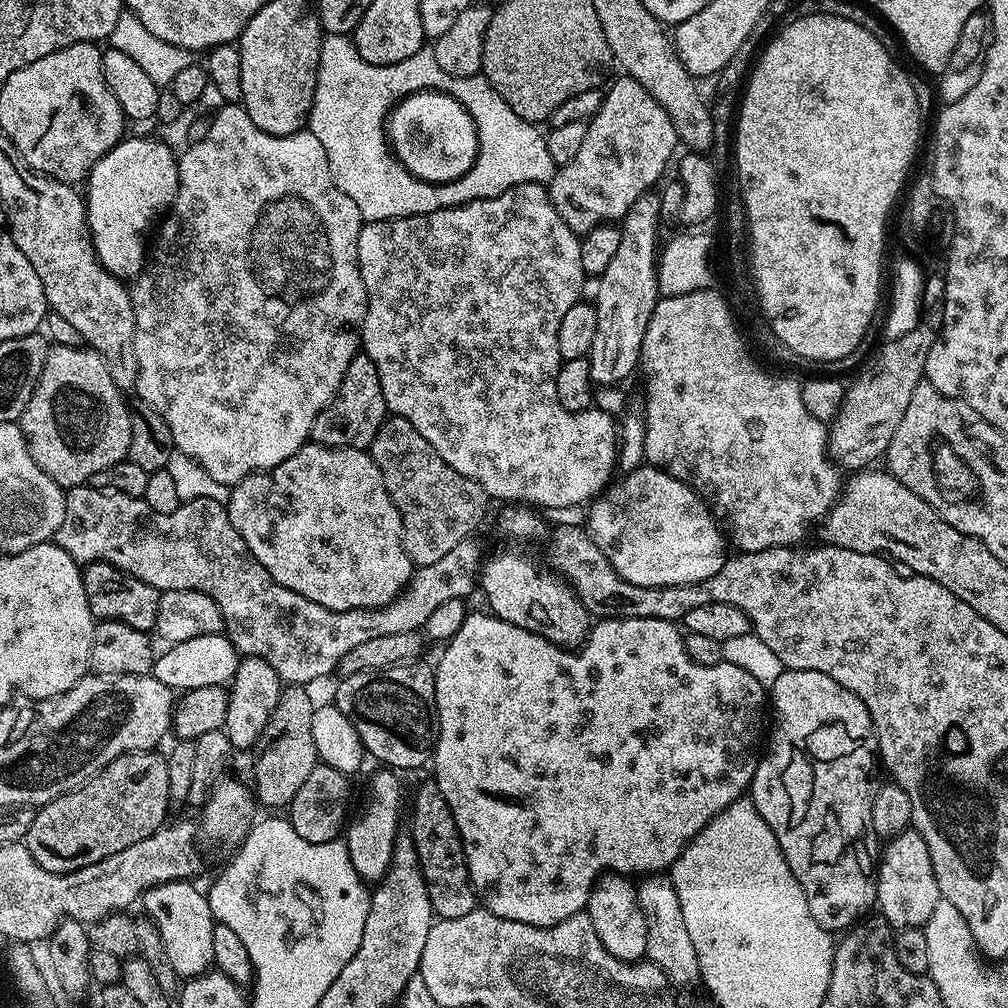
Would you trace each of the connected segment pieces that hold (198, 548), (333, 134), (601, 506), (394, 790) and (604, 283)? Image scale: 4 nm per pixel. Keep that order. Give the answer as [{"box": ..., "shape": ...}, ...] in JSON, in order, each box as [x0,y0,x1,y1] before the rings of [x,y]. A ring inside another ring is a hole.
[{"box":[54,486,482,686],"shape":[[[81,486],[79,488],[67,489],[64,501],[66,502],[66,514],[62,518],[62,526],[56,531],[54,543],[62,550],[66,550],[66,554],[70,554],[70,558],[74,558],[77,564],[87,566],[97,562],[101,564],[110,564],[119,572],[127,572],[129,576],[136,580],[146,582],[150,586],[154,586],[159,592],[169,592],[170,590],[198,590],[202,594],[206,594],[210,598],[214,598],[214,602],[222,610],[222,618],[224,619],[224,632],[228,636],[230,642],[236,647],[241,657],[257,656],[266,662],[270,662],[270,666],[274,666],[274,670],[280,675],[281,681],[288,686],[308,686],[311,680],[320,680],[323,676],[328,676],[331,672],[335,673],[340,667],[340,659],[350,650],[354,650],[354,646],[358,646],[362,642],[366,642],[370,638],[378,638],[386,634],[398,634],[399,632],[415,632],[423,629],[426,618],[430,618],[430,614],[438,606],[442,606],[442,602],[450,602],[451,600],[464,600],[473,591],[478,588],[478,577],[482,567],[482,555],[480,556],[480,548],[475,544],[475,539],[469,538],[458,542],[458,546],[454,546],[454,550],[450,550],[450,554],[442,554],[442,558],[438,558],[438,562],[433,564],[425,564],[415,569],[412,581],[408,583],[408,587],[388,605],[387,608],[355,608],[354,610],[346,610],[345,612],[335,612],[326,606],[318,606],[318,602],[310,602],[306,598],[302,598],[302,594],[294,594],[294,590],[290,590],[286,586],[276,584],[274,578],[270,578],[270,574],[264,570],[260,563],[255,560],[250,554],[250,550],[246,546],[246,542],[240,537],[240,532],[234,530],[234,526],[228,517],[228,509],[225,505],[214,502],[210,498],[198,498],[181,503],[178,510],[174,510],[174,514],[167,516],[166,514],[158,514],[154,510],[150,510],[150,506],[144,499],[135,500],[130,498],[130,494],[118,494],[117,492],[105,492],[102,488],[93,488],[91,486]]]},{"box":[307,35,558,222],"shape":[[[325,35],[324,41],[322,42],[322,50],[320,51],[320,61],[318,62],[318,78],[316,79],[316,89],[314,90],[312,115],[308,118],[307,127],[314,134],[314,138],[318,138],[318,142],[322,142],[322,150],[326,150],[326,162],[330,162],[330,174],[334,178],[334,182],[338,186],[338,190],[342,190],[347,196],[354,198],[354,202],[360,211],[360,219],[364,222],[369,220],[393,220],[399,216],[421,216],[427,212],[433,212],[434,210],[453,208],[455,204],[465,204],[471,200],[481,200],[482,198],[497,196],[498,194],[505,192],[508,188],[513,188],[519,184],[536,183],[547,185],[558,171],[558,166],[554,162],[554,158],[550,156],[550,150],[548,149],[548,142],[545,133],[543,131],[540,133],[539,131],[541,129],[537,127],[537,125],[531,124],[529,120],[518,118],[518,114],[514,114],[514,110],[510,110],[508,103],[492,89],[491,84],[484,79],[483,75],[451,76],[450,74],[446,74],[446,70],[442,70],[442,66],[438,66],[438,62],[434,58],[432,49],[428,46],[421,48],[418,54],[414,54],[410,58],[406,58],[397,64],[371,64],[360,57],[355,44],[352,43],[348,36]],[[468,86],[472,88],[472,90],[470,90],[472,98],[468,98],[468,100],[470,100],[470,108],[474,110],[474,116],[478,118],[478,122],[480,122],[480,126],[482,126],[482,130],[484,130],[484,138],[486,138],[484,152],[480,152],[478,148],[474,148],[474,158],[472,158],[472,162],[470,162],[470,166],[468,166],[462,174],[458,174],[456,178],[450,178],[450,180],[432,180],[432,188],[422,186],[422,184],[416,184],[410,176],[406,176],[404,172],[400,172],[400,152],[398,152],[398,148],[396,148],[396,144],[394,144],[394,138],[392,138],[392,132],[390,132],[390,122],[392,122],[392,118],[394,118],[396,110],[398,110],[404,102],[412,100],[412,90],[416,88],[416,96],[420,96],[420,98],[424,96],[424,102],[420,102],[420,104],[426,104],[426,100],[428,100],[430,96],[442,96],[442,98],[452,100],[452,102],[454,102],[454,104],[464,112],[464,92],[466,92],[466,88],[468,88]]]},{"box":[586,466,726,588],"shape":[[[651,466],[635,468],[633,472],[621,475],[619,478],[621,479],[620,481],[617,479],[607,491],[597,495],[591,501],[590,507],[592,509],[588,512],[588,524],[586,523],[588,535],[592,537],[593,542],[598,546],[598,550],[602,550],[602,554],[606,554],[610,566],[614,566],[614,570],[618,575],[626,578],[626,582],[634,582],[634,586],[662,586],[665,588],[666,586],[678,586],[679,584],[701,584],[703,580],[718,574],[718,570],[722,570],[726,559],[726,551],[724,552],[724,544],[726,548],[725,533],[722,531],[721,525],[718,523],[712,509],[701,500],[700,495],[693,490],[691,484],[684,484],[668,472]]]},{"box":[344,768,402,884],"shape":[[[388,768],[379,770],[380,772],[372,778],[368,800],[360,816],[351,821],[352,826],[350,824],[347,827],[344,840],[350,854],[351,864],[360,877],[372,884],[381,881],[388,872],[392,862],[393,846],[400,832],[398,824],[402,810],[402,786],[397,777],[399,775]]]},{"box":[590,190,660,386],"shape":[[[649,190],[639,196],[634,206],[622,217],[620,241],[610,266],[598,277],[594,303],[598,314],[598,334],[590,353],[592,383],[596,386],[616,386],[637,371],[642,350],[642,338],[650,322],[660,287],[656,281],[658,245],[660,240],[660,198]],[[656,243],[657,248],[656,248]]]}]

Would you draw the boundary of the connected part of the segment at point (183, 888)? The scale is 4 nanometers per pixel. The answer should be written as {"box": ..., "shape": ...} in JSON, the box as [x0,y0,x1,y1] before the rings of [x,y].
{"box":[142,880,214,977],"shape":[[[171,880],[156,884],[142,897],[142,905],[147,919],[156,924],[161,932],[162,943],[170,965],[177,977],[200,976],[213,967],[214,958],[214,921],[208,905],[208,897],[195,888],[188,880]]]}

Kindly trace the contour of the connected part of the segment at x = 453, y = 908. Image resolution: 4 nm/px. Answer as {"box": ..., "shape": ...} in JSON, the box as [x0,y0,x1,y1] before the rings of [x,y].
{"box":[410,778,478,920],"shape":[[[428,778],[428,781],[417,790],[416,797],[412,800],[410,835],[418,850],[418,862],[422,866],[433,913],[441,920],[449,920],[462,918],[462,914],[477,911],[478,897],[468,873],[464,844],[460,840],[454,814],[446,798],[442,798],[442,790],[438,790],[435,779]]]}

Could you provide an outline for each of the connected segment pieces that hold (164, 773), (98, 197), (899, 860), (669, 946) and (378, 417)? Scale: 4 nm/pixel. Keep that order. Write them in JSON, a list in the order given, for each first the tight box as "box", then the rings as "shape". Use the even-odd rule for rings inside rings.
[{"box":[22,750,170,872],"shape":[[[153,750],[122,754],[74,791],[39,805],[22,837],[22,843],[30,850],[34,862],[51,872],[73,872],[94,862],[102,862],[102,858],[110,858],[110,854],[118,854],[118,850],[126,850],[126,846],[134,846],[134,842],[142,842],[142,838],[150,838],[150,834],[165,827],[170,809],[170,774],[167,759],[158,753]]]},{"box":[86,136,178,278],"shape":[[[132,136],[121,139],[112,149],[92,167],[86,177],[86,211],[88,231],[92,234],[92,245],[96,257],[108,273],[117,278],[135,278],[143,271],[146,263],[146,244],[144,235],[152,223],[155,225],[176,201],[178,194],[178,156],[168,144],[155,140],[152,136]]]},{"box":[874,826,942,930],"shape":[[[910,826],[902,834],[892,837],[883,847],[880,869],[874,872],[879,915],[896,930],[923,928],[930,914],[934,914],[934,906],[938,906],[942,898],[938,890],[938,878],[934,878],[934,866],[930,862],[926,838],[922,838],[922,834]]]},{"box":[636,874,700,986],"shape":[[[648,874],[636,884],[638,906],[646,918],[646,956],[668,975],[668,983],[673,986],[692,984],[700,980],[698,954],[694,954],[694,942],[686,931],[686,921],[682,919],[682,902],[674,890],[671,879],[664,874]]]},{"box":[310,354,389,449],"shape":[[[357,354],[346,366],[346,374],[334,394],[334,398],[314,418],[310,437],[311,443],[327,448],[362,448],[371,449],[374,434],[384,424],[389,415],[386,398],[382,398],[382,382],[378,378],[378,366],[368,356]]]}]

